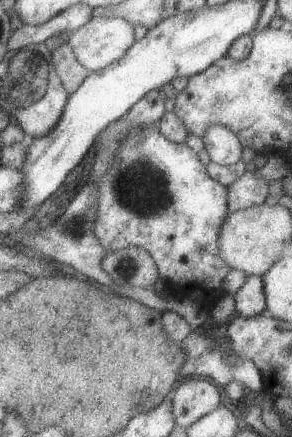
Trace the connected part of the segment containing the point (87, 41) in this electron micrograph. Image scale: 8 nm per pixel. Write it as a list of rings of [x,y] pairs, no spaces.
[[[121,16],[109,17],[93,17],[93,20],[71,33],[70,43],[79,60],[87,66],[91,71],[105,70],[112,64],[121,62],[129,50],[137,44],[137,36],[135,36],[136,25]]]

